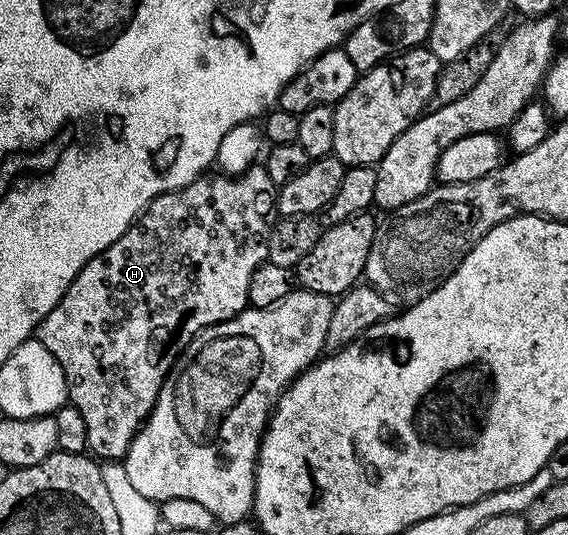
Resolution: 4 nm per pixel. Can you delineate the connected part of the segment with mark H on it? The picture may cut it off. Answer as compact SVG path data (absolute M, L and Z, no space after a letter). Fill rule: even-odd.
M255 163L237 175L210 176L197 177L185 189L178 189L175 193L161 193L159 197L152 199L152 203L148 203L148 207L134 220L133 225L128 227L128 231L124 231L124 235L120 235L120 239L116 239L116 243L112 243L107 249L100 251L100 255L88 259L88 263L84 263L84 267L78 272L76 279L72 279L68 291L64 291L60 303L56 303L56 307L52 307L52 311L48 311L48 315L40 322L36 330L36 340L44 343L44 347L48 347L48 351L52 351L52 359L56 359L56 363L60 363L60 367L64 371L69 404L74 405L76 411L80 411L80 415L88 427L87 450L103 462L118 463L125 458L132 439L137 435L142 424L146 422L146 417L158 398L158 391L164 383L167 373L177 361L179 353L186 348L186 344L200 331L204 331L216 323L224 323L238 313L245 311L248 307L248 279L252 277L252 271L256 271L256 267L260 267L266 260L266 235L268 232L266 205L277 206L278 190L272 183L272 179L268 179L265 164Z

